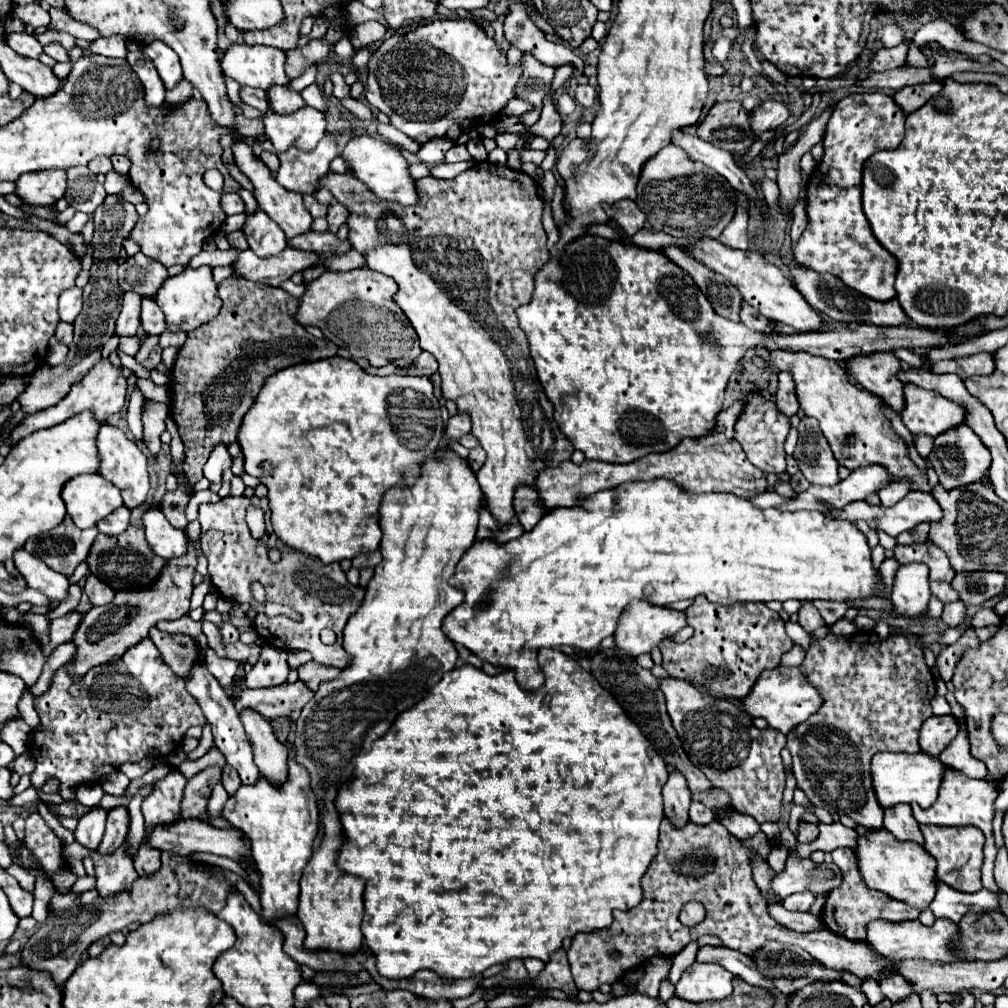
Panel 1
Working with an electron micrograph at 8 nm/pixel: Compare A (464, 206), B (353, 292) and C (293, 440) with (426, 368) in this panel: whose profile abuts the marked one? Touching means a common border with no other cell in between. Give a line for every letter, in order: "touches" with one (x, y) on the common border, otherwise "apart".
A: touches (434, 357)
B: touches (402, 367)
C: touches (420, 376)

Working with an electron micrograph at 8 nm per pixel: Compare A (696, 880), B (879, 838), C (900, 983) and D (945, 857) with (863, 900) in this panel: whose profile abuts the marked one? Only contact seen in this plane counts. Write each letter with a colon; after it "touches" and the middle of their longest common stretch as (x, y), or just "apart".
A: touches (842, 935)
B: touches (879, 889)
C: apart
D: apart

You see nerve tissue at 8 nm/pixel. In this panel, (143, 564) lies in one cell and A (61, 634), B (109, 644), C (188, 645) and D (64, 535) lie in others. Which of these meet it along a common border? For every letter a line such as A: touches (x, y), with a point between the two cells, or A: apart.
A: apart
B: touches (145, 585)
C: apart
D: touches (91, 545)

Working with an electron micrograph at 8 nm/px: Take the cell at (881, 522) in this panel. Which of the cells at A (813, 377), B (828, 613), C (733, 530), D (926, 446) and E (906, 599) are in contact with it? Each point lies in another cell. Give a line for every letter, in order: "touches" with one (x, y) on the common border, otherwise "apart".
A: touches (920, 491)
B: apart
C: touches (838, 519)
D: apart
E: apart

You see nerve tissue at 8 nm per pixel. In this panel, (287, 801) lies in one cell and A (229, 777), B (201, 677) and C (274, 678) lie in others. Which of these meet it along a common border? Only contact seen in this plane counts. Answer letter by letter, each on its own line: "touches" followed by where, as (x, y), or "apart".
A: touches (236, 790)
B: touches (252, 782)
C: apart

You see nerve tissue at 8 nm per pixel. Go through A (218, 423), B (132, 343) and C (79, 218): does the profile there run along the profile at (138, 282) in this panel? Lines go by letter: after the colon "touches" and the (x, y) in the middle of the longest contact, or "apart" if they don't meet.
A: apart
B: apart
C: apart

